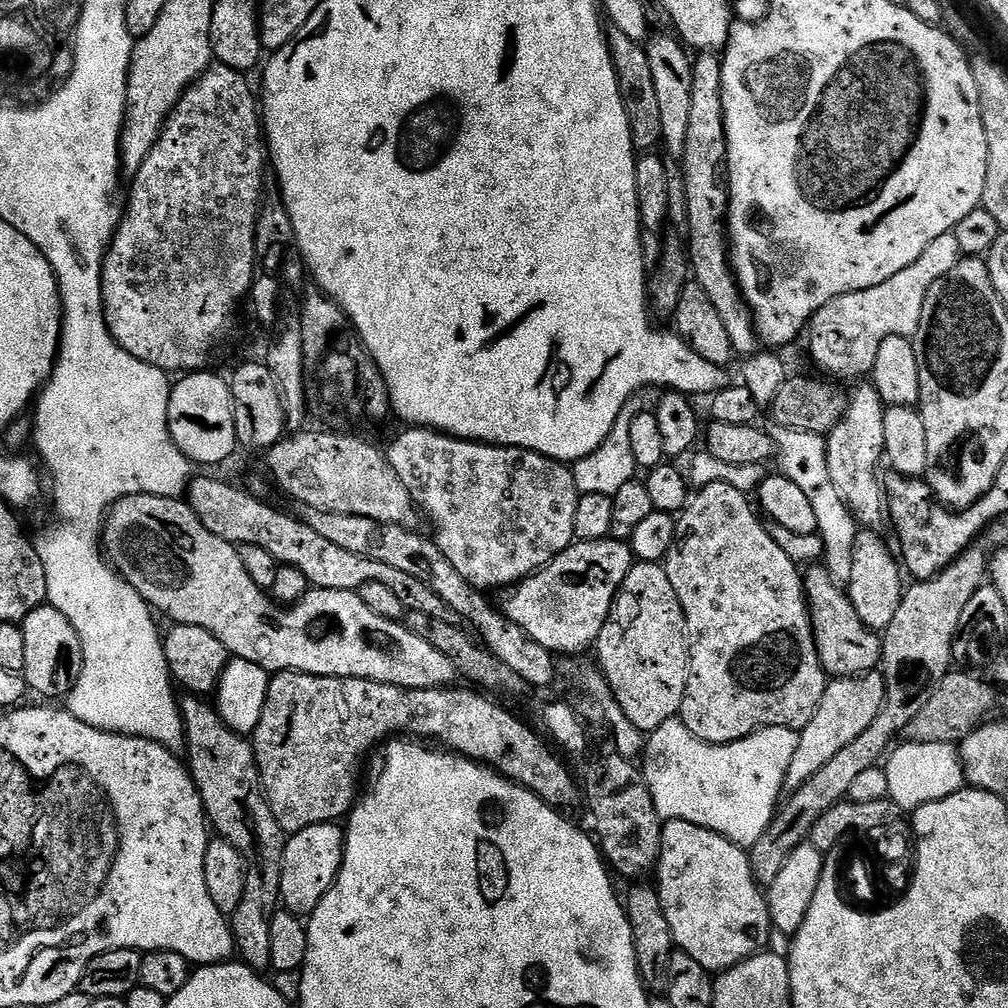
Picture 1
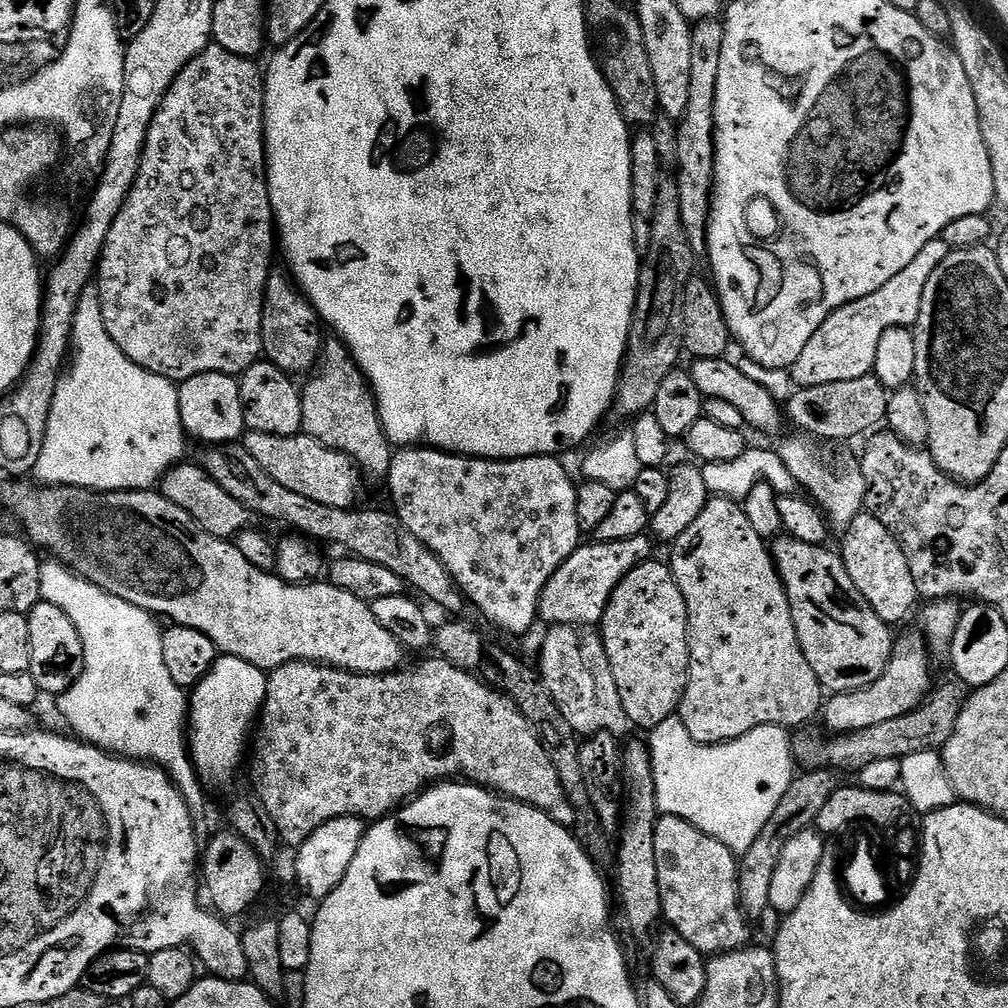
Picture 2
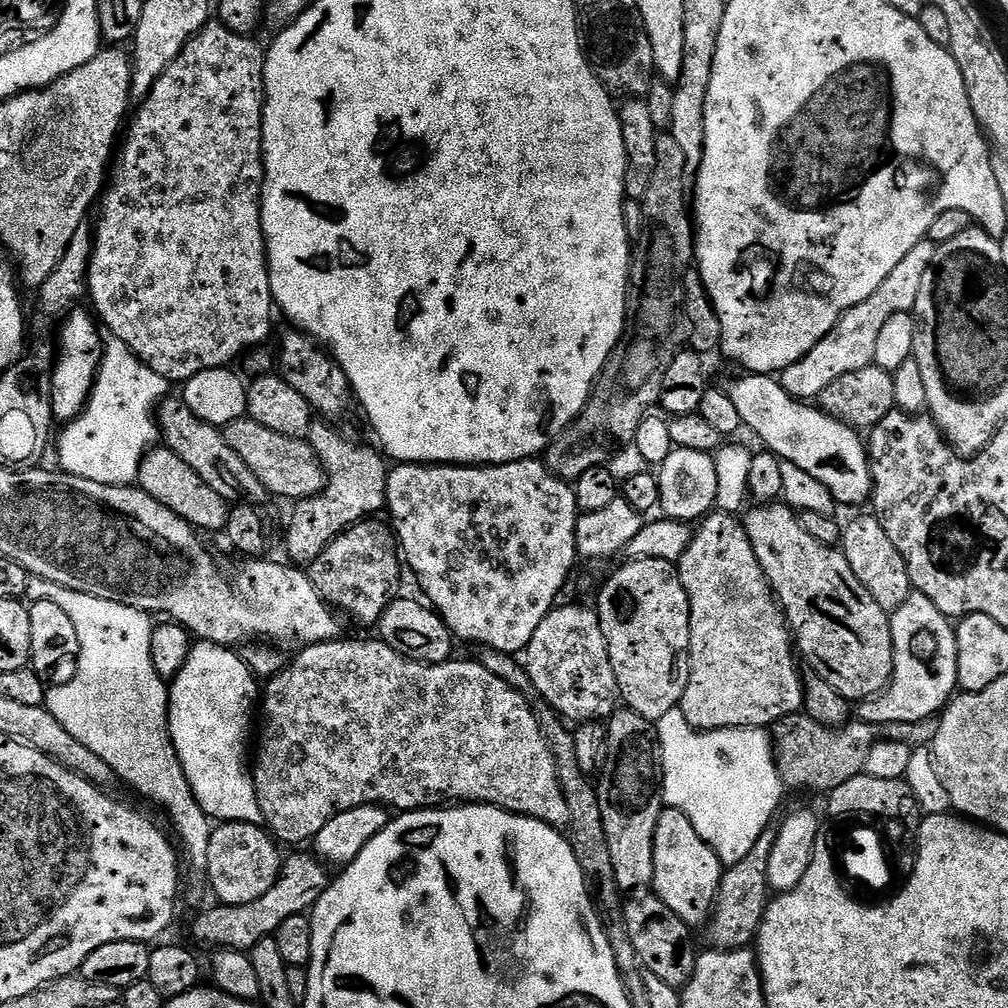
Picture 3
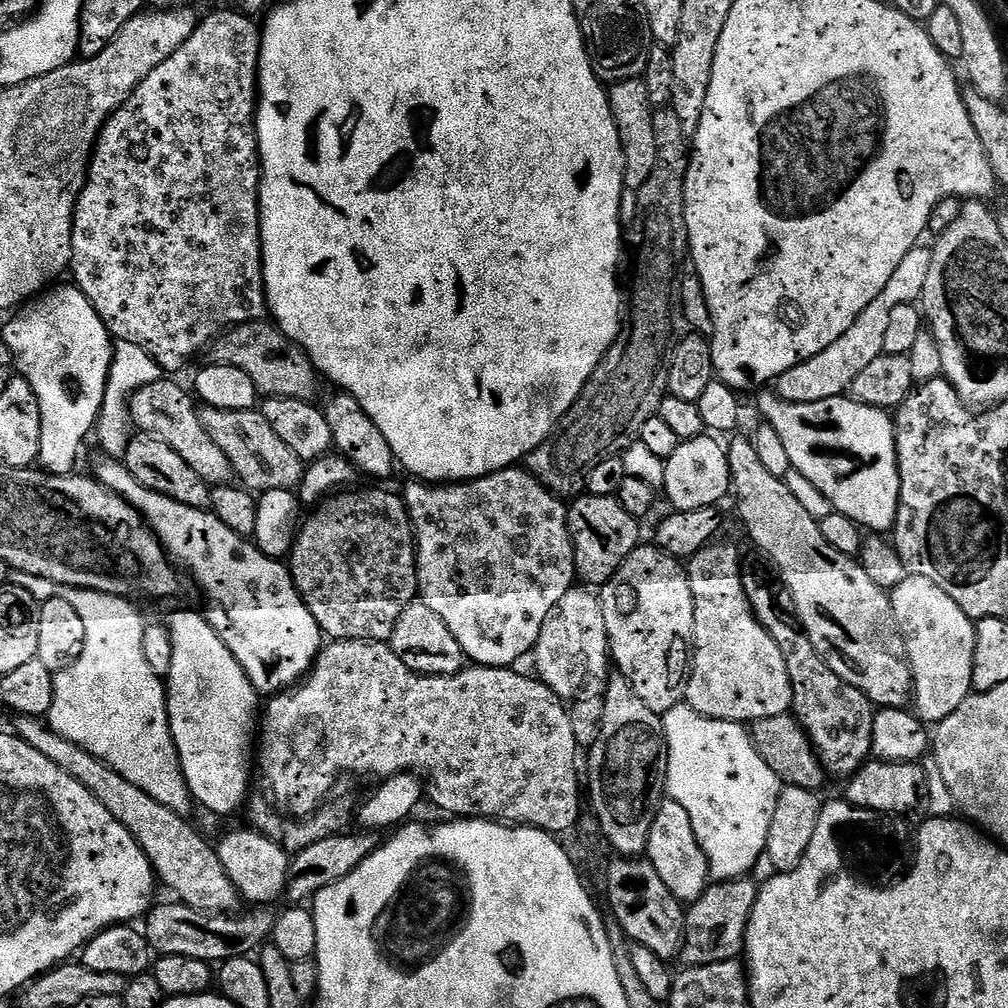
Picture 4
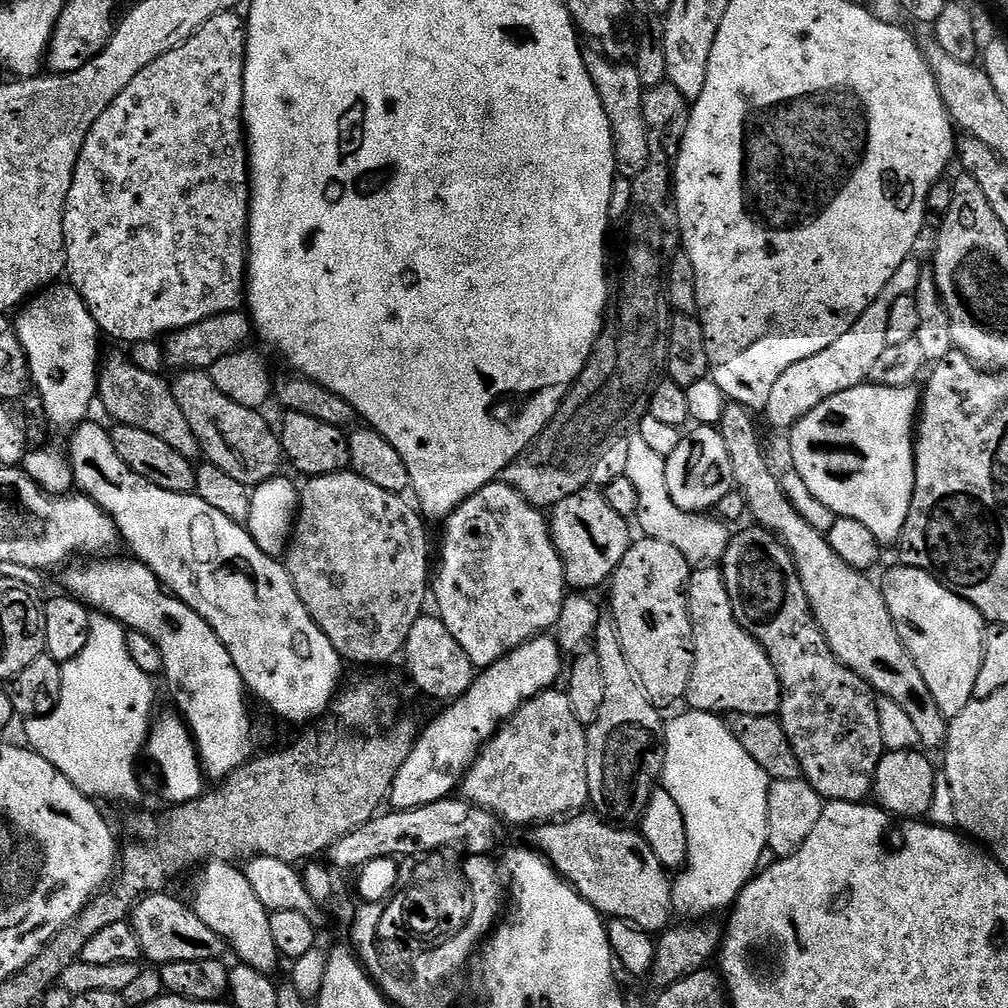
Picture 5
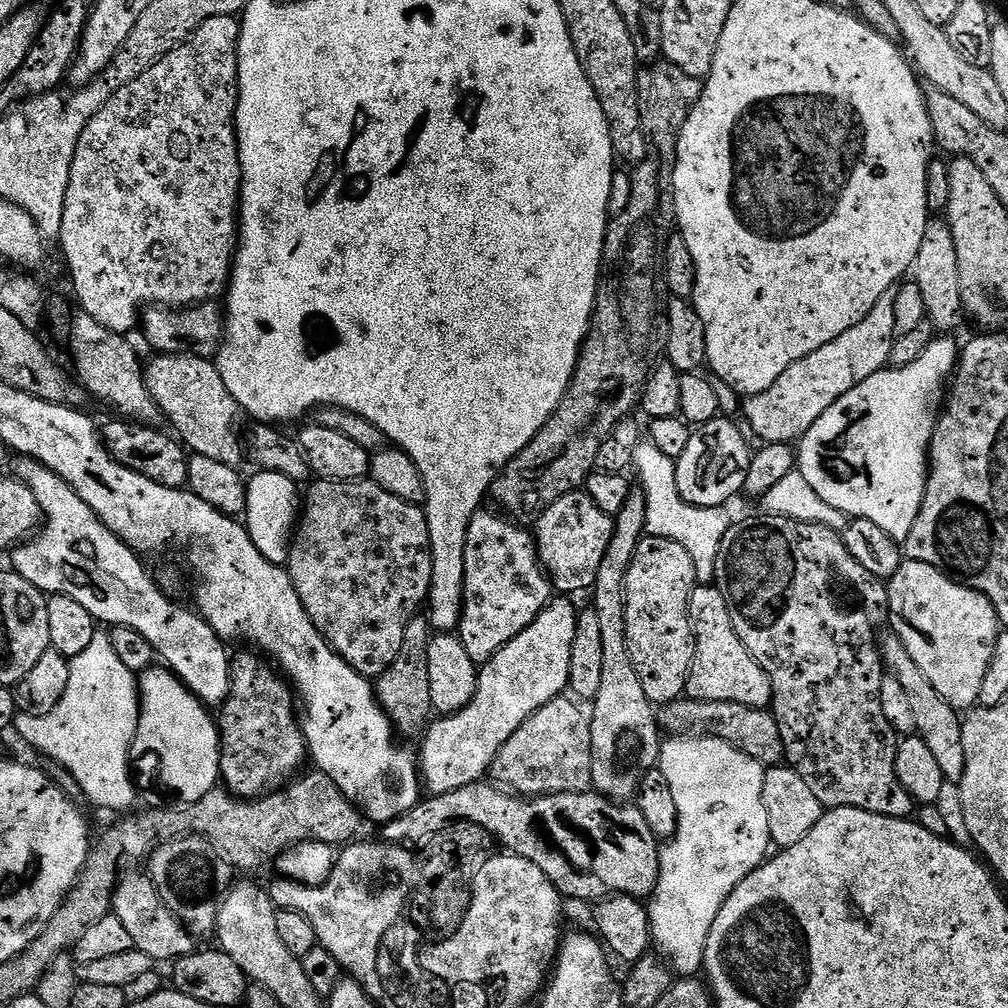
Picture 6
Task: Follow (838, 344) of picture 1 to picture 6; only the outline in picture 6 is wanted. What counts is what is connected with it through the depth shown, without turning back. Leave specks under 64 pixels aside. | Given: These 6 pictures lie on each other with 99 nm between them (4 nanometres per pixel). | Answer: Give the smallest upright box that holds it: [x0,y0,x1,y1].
[742,287,898,444]

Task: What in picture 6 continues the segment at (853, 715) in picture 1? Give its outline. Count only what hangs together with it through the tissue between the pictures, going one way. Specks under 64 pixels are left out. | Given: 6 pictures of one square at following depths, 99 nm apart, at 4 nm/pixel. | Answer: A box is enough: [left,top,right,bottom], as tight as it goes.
[886,559,1000,709]

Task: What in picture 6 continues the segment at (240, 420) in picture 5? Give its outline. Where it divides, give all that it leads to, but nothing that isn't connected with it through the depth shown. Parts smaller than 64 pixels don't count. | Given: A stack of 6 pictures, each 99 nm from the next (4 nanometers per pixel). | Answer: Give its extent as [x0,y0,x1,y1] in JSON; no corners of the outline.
[144,354,246,469]

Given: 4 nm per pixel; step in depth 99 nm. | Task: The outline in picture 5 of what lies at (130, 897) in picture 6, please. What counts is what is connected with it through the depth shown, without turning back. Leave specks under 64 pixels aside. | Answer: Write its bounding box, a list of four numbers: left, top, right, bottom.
[130,891,226,966]

